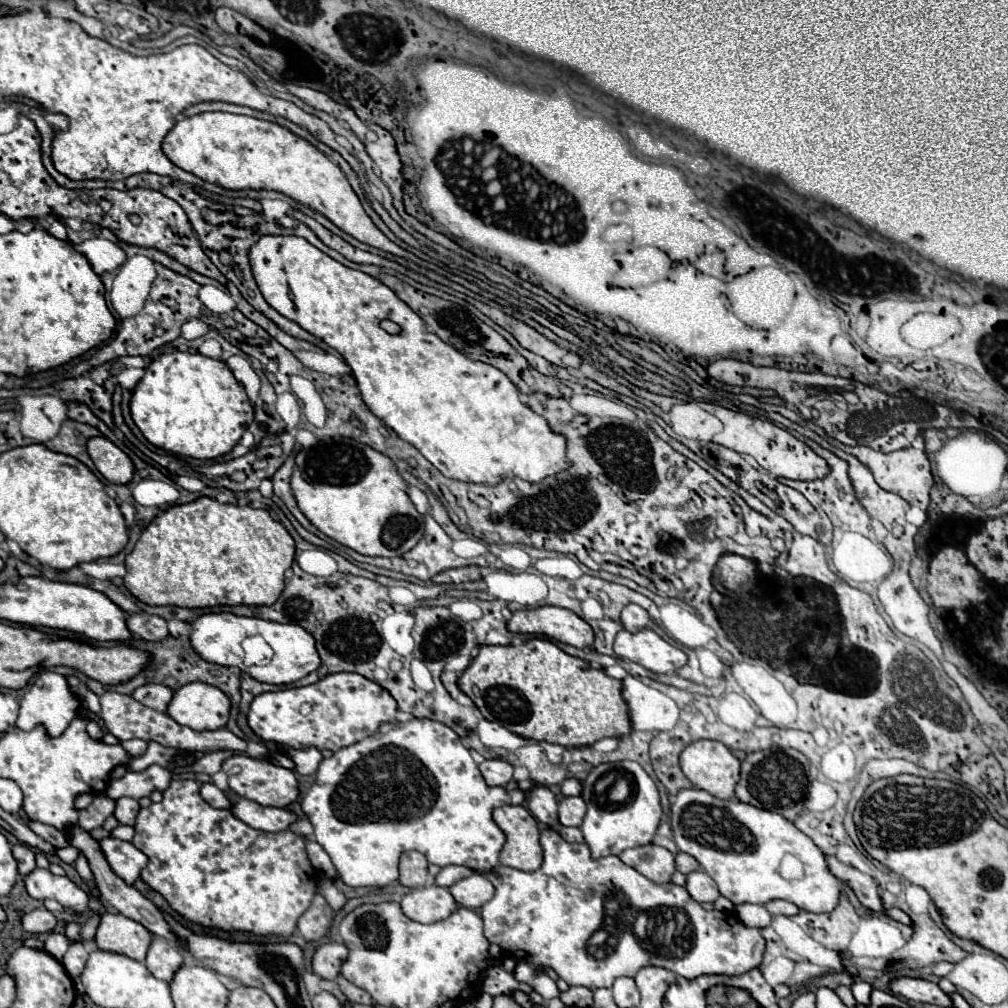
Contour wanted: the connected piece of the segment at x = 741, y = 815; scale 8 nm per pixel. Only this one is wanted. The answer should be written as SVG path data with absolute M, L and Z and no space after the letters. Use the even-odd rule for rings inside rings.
M682 789L672 803L670 823L678 849L692 855L734 905L786 899L810 913L836 907L842 883L828 873L824 853L812 839L782 815L738 799L718 799L702 789Z

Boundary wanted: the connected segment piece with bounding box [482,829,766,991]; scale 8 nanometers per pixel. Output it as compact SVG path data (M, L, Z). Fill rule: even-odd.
M544 829L540 843L544 847L544 863L538 871L524 873L498 865L496 869L486 873L496 893L482 907L484 937L490 943L500 945L500 949L514 959L524 959L534 967L552 967L556 975L568 985L588 987L590 991L612 987L614 979L634 977L638 969L648 965L664 967L676 975L682 975L684 979L696 979L700 975L742 975L750 969L760 967L766 949L766 941L760 935L760 929L746 927L740 919L732 921L730 917L728 921L728 915L722 911L702 909L702 905L690 897L686 887L674 883L656 885L644 879L644 875L640 875L636 869L624 865L616 855L592 859L586 843L566 843L554 829ZM638 913L648 915L646 939L638 939L634 933L634 921ZM600 925L604 943L600 943L602 955L598 953L596 957L596 949L590 947L590 937L598 933Z

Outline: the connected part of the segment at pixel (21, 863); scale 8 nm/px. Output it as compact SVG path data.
M16 845L16 847L12 849L12 853L14 853L14 859L18 861L18 871L20 871L20 875L28 875L28 873L32 873L32 871L36 869L34 851L32 851L30 847L26 847L26 845Z

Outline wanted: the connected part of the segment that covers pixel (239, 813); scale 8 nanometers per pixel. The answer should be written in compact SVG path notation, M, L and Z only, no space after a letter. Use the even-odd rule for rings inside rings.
M232 797L232 813L246 825L260 831L286 831L298 817L290 809L262 807L244 797Z

